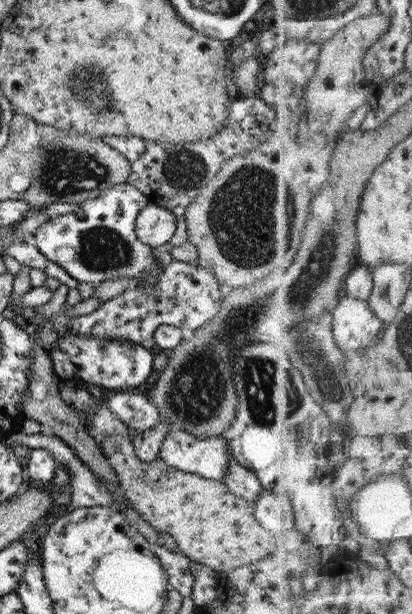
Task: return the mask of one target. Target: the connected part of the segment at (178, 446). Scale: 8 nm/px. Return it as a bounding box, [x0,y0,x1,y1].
[156,430,230,482]

